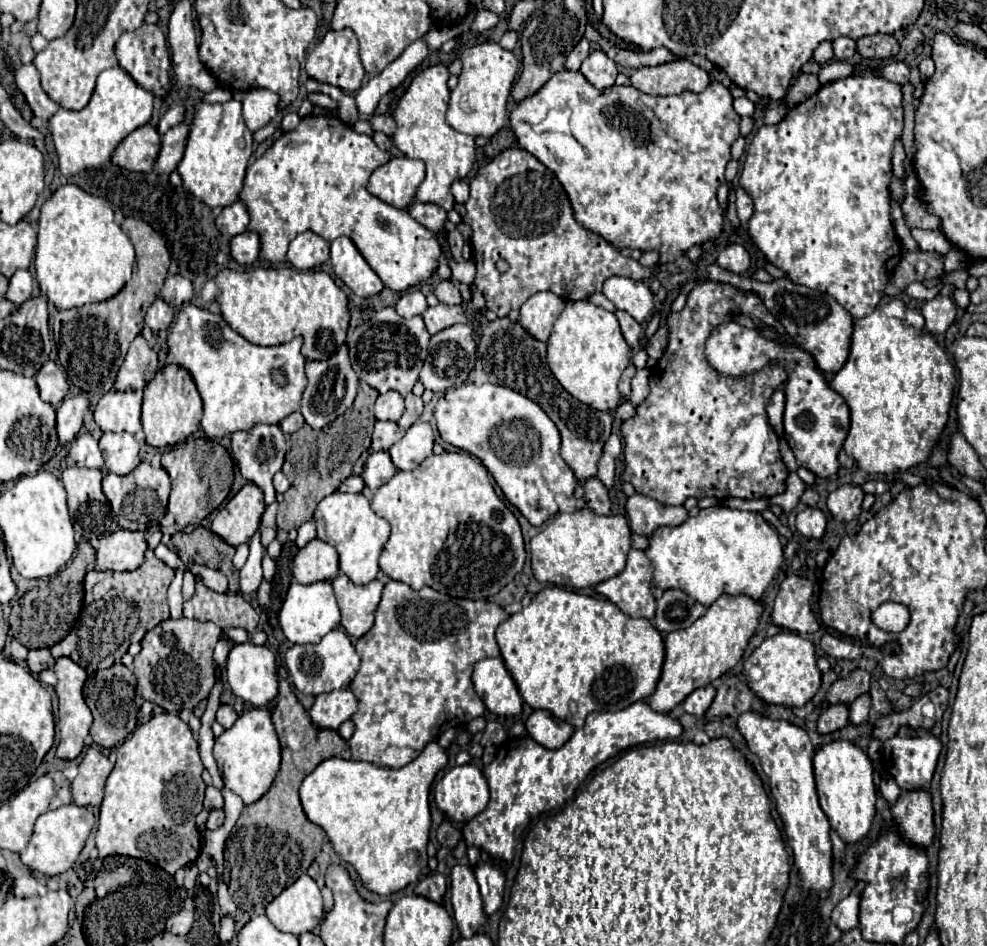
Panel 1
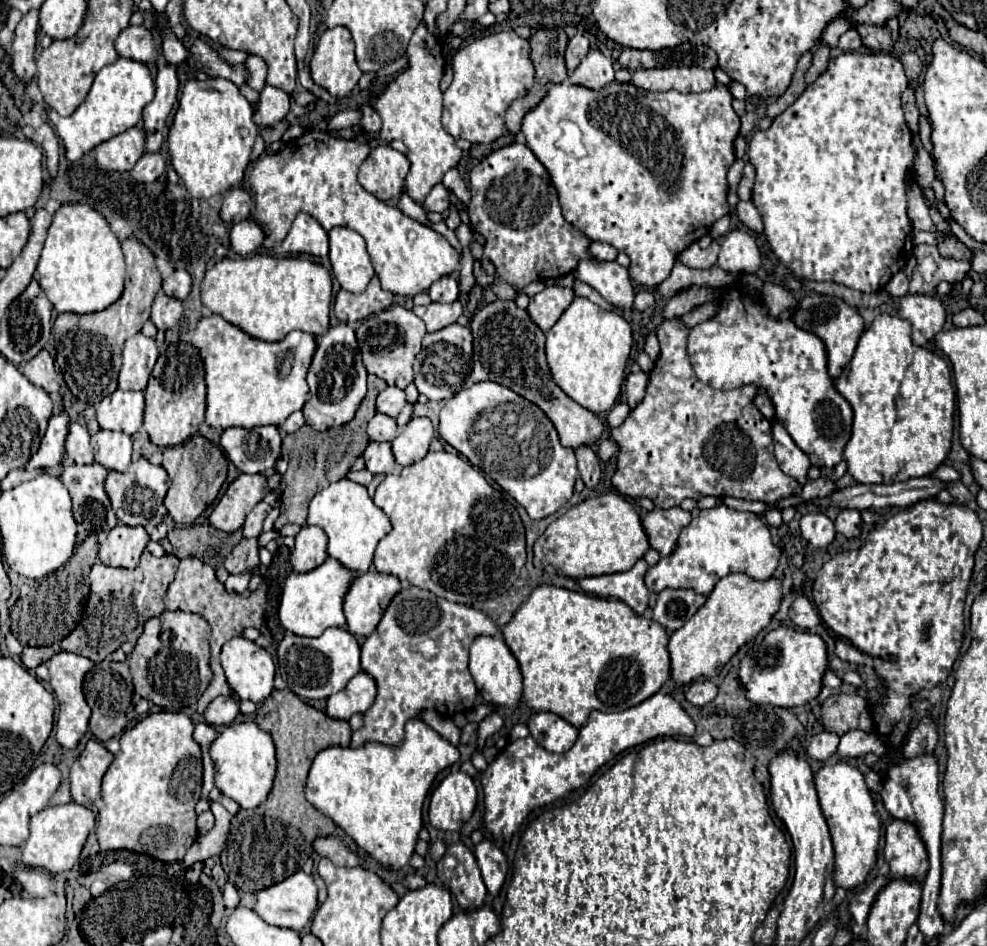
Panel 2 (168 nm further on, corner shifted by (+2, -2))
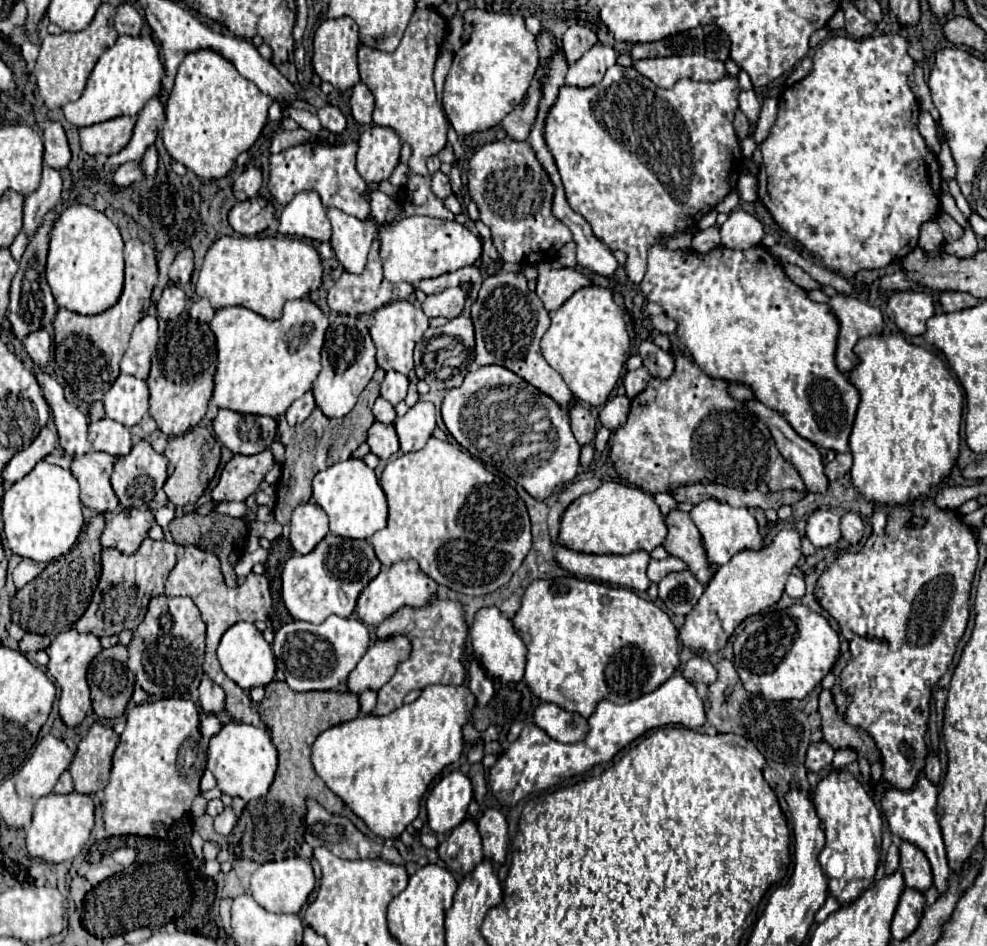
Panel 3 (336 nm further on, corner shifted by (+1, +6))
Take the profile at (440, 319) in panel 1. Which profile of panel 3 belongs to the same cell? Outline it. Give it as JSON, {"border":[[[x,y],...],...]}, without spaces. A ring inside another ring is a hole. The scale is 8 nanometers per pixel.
{"border":[[[460,286],[447,288],[439,294],[427,296],[427,300],[423,302],[423,312],[427,314],[427,318],[455,318],[463,312],[467,294]]]}

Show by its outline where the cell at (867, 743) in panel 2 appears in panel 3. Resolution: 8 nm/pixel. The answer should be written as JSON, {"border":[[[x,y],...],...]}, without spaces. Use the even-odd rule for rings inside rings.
{"border":[[[837,750],[835,752],[835,758],[833,758],[833,770],[843,770],[853,760],[855,760],[855,752],[853,750]]]}

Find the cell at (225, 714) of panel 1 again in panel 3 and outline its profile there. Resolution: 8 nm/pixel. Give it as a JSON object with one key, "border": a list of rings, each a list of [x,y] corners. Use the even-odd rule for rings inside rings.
{"border":[[[203,676],[199,684],[199,704],[207,714],[217,714],[225,706],[225,692],[221,686],[217,686],[209,676]]]}

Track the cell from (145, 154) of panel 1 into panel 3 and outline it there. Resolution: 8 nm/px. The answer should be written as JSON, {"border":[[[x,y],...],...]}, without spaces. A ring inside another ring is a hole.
{"border":[[[127,116],[111,118],[107,122],[79,128],[79,142],[81,148],[91,156],[93,154],[111,156],[117,154],[131,140],[133,128],[135,128],[133,118]]]}

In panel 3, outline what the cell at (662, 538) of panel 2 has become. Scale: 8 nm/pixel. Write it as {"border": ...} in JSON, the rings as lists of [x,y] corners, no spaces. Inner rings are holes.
{"border":[[[671,510],[671,514],[665,518],[665,522],[669,528],[667,542],[663,544],[665,550],[671,556],[677,556],[683,562],[687,562],[689,572],[693,572],[693,576],[703,586],[707,586],[707,582],[711,580],[711,576],[715,574],[717,568],[707,560],[701,532],[697,530],[697,526],[693,524],[693,520],[689,518],[687,512]]]}

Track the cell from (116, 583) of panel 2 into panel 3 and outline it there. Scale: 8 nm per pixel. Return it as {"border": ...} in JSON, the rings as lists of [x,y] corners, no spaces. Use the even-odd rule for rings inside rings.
{"border":[[[145,538],[139,546],[139,550],[131,556],[121,554],[117,548],[103,548],[103,572],[99,578],[99,584],[93,592],[91,604],[85,610],[85,614],[75,622],[75,628],[79,632],[93,632],[95,636],[103,638],[105,634],[119,634],[121,630],[129,628],[135,630],[141,622],[137,622],[137,616],[141,614],[141,620],[147,612],[147,604],[151,598],[163,594],[163,584],[177,564],[181,548],[173,542],[155,542],[151,538]]]}

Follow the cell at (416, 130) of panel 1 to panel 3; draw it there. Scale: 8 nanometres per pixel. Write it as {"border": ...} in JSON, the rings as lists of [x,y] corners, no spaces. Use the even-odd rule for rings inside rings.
{"border":[[[425,8],[415,10],[395,52],[385,54],[371,46],[359,46],[361,82],[365,82],[375,96],[373,124],[391,126],[401,140],[411,146],[413,154],[409,158],[409,168],[415,174],[427,174],[425,160],[439,154],[439,150],[447,144],[447,122],[433,88],[433,68],[445,30],[447,20],[437,10]]]}

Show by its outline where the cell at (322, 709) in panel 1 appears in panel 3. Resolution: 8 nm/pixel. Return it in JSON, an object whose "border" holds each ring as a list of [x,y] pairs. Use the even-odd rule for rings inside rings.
{"border":[[[397,634],[389,638],[377,638],[357,668],[349,674],[349,692],[361,694],[363,690],[379,690],[397,670],[397,666],[409,658],[411,642],[407,636]]]}

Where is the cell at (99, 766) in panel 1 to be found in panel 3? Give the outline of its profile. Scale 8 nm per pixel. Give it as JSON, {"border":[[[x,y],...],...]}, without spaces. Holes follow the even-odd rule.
{"border":[[[95,722],[87,736],[79,742],[69,772],[75,782],[75,792],[93,794],[109,784],[111,758],[117,748],[119,734],[111,726]]]}

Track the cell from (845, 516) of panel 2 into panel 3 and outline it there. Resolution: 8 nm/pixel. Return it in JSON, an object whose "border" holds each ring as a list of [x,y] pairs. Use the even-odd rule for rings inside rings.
{"border":[[[847,512],[841,518],[841,532],[849,544],[857,544],[863,536],[863,520],[857,512]]]}

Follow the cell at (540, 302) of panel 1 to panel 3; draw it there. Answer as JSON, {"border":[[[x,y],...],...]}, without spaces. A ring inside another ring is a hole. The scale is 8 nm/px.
{"border":[[[549,262],[537,264],[537,294],[547,306],[547,310],[557,310],[567,298],[571,298],[579,288],[589,286],[591,280],[575,268],[551,268]]]}

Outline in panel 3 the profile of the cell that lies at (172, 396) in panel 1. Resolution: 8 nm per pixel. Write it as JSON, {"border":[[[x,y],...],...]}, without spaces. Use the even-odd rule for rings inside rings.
{"border":[[[185,310],[175,322],[167,324],[165,342],[157,346],[157,356],[151,362],[151,374],[147,378],[151,392],[149,414],[155,418],[163,434],[179,436],[201,422],[213,394],[215,370],[217,370],[215,336],[207,320],[199,318],[197,314],[193,316],[191,310]]]}

